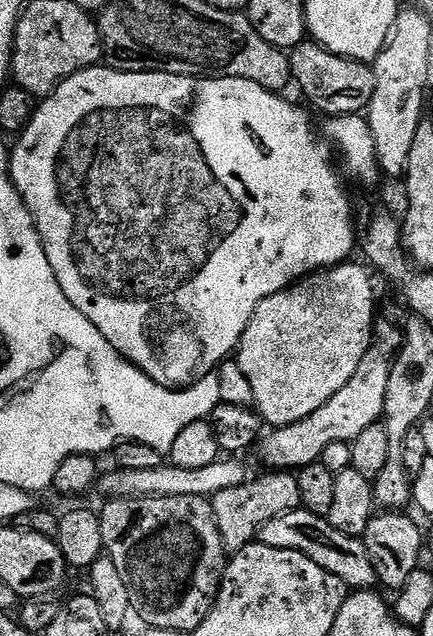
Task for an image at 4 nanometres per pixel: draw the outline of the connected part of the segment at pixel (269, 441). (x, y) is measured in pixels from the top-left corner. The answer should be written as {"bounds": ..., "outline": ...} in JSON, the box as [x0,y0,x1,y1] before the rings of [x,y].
{"bounds":[256,319,404,470],"outline":[[[375,319],[374,339],[371,340],[370,348],[364,354],[356,374],[348,378],[344,390],[336,390],[336,394],[328,398],[328,402],[324,402],[320,410],[308,414],[308,418],[292,422],[283,428],[274,428],[261,437],[256,452],[262,455],[263,462],[267,464],[265,467],[270,470],[297,470],[319,463],[324,449],[332,446],[332,442],[349,444],[356,438],[356,434],[379,423],[383,419],[382,411],[388,394],[390,365],[398,357],[403,339],[404,332],[399,325],[397,328],[390,320]]]}

